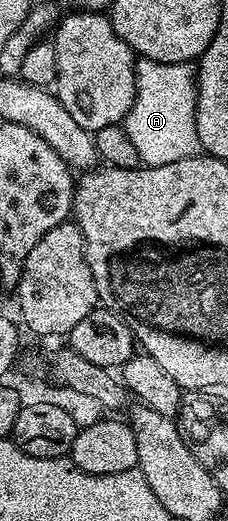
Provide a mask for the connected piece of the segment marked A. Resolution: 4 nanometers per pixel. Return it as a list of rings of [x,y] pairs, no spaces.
[[[137,58],[136,96],[122,126],[145,167],[170,165],[201,154],[196,124],[196,71],[187,63]]]

